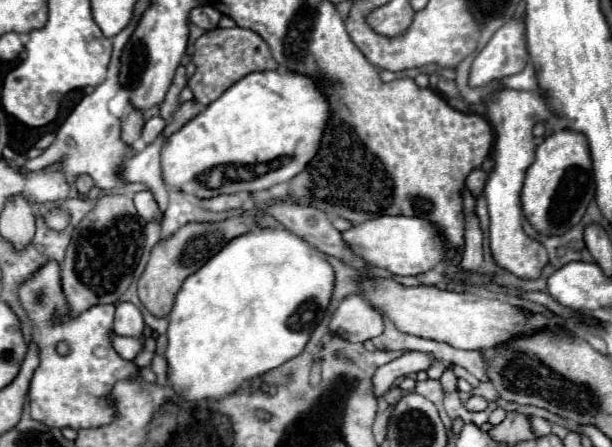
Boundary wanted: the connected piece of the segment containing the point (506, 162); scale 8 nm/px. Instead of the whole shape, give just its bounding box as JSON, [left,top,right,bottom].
[485,89,553,279]

